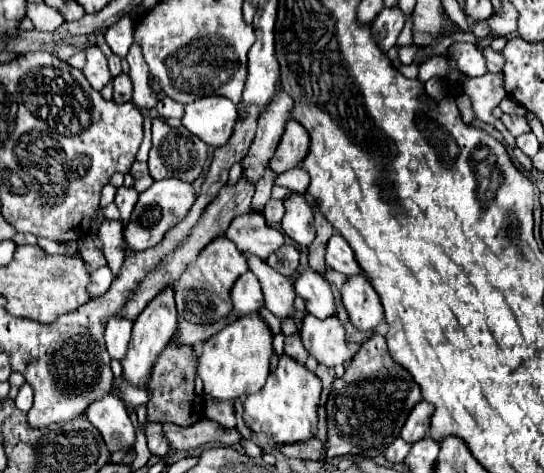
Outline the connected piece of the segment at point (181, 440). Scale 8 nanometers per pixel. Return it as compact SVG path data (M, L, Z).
M202 419L200 423L194 423L192 427L176 427L174 423L164 423L162 427L164 427L164 435L168 437L170 445L174 445L178 451L196 449L206 443L238 445L240 441L244 441L238 429L222 427L210 419Z

